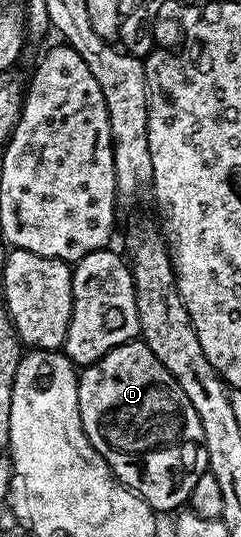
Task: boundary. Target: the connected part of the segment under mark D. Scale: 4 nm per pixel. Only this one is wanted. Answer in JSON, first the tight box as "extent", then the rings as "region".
{"extent":[78,343,208,513],"region":[[[125,343],[100,357],[100,361],[81,368],[78,397],[80,421],[88,441],[129,491],[136,492],[155,513],[177,512],[183,505],[189,504],[196,481],[208,474],[204,429],[200,429],[200,417],[196,417],[192,401],[188,401],[184,389],[176,385],[176,377],[172,377],[172,373],[168,373],[168,369],[156,361],[156,353],[152,353],[146,343]]]}

